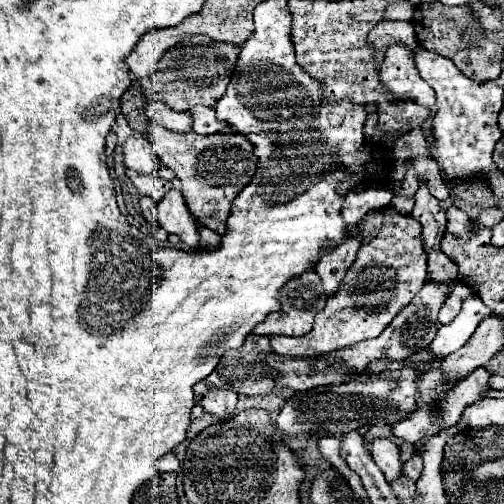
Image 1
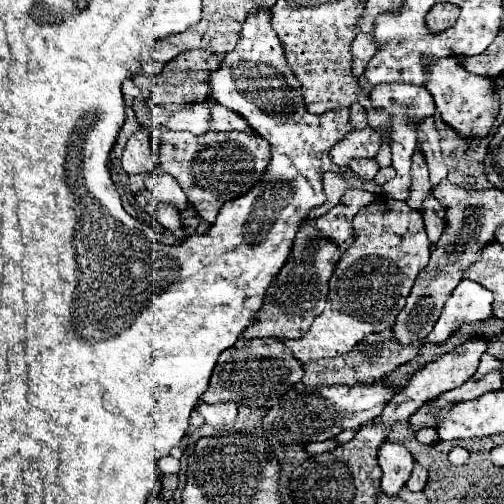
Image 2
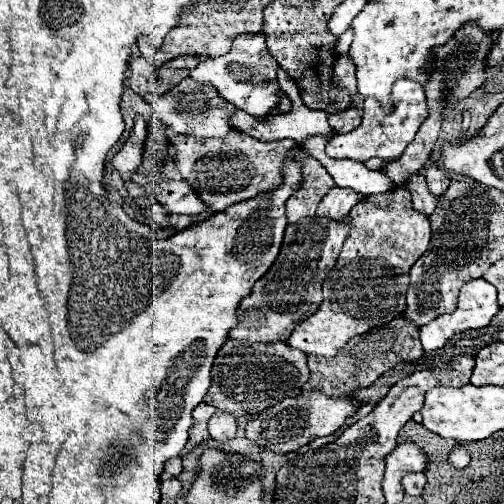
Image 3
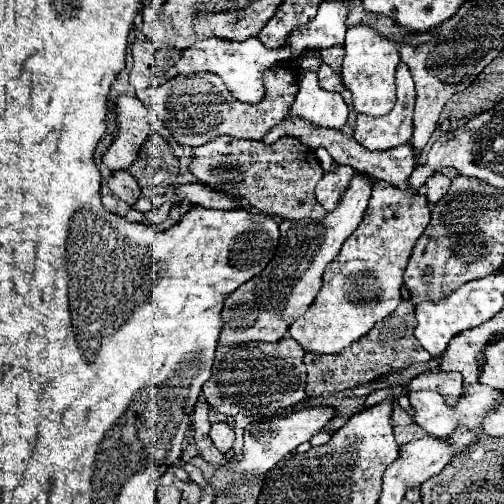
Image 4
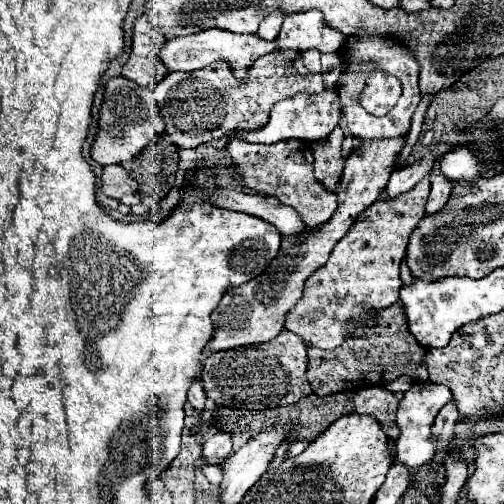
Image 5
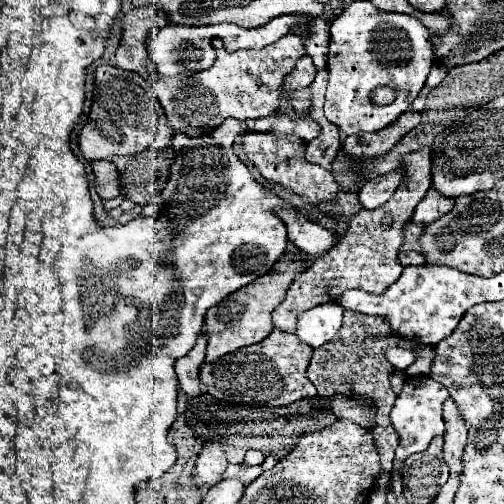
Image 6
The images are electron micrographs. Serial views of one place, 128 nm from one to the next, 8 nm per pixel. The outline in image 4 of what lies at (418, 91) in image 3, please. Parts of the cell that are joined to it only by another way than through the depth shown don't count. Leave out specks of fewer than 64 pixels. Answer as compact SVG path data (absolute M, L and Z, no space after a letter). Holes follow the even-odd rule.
M404 62L398 64L396 68L396 90L398 90L398 102L394 106L394 110L386 116L380 118L372 118L366 114L358 114L356 116L356 128L354 128L354 140L358 144L362 144L368 150L388 150L394 146L400 146L404 142L408 142L412 138L412 116L414 116L414 80L410 74L410 68L406 68Z

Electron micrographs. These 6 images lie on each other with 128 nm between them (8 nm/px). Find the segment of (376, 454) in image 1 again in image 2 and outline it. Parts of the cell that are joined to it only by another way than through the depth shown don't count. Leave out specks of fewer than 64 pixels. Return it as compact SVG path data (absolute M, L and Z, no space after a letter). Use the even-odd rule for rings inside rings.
M384 442L378 450L378 464L382 468L382 492L398 496L414 468L414 458L402 444Z

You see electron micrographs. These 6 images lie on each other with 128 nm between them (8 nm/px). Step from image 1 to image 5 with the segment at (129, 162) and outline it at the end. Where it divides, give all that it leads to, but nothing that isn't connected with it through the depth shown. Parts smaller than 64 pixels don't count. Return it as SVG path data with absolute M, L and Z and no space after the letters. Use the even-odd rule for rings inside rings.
M114 76L104 84L104 102L100 108L98 132L90 150L94 162L106 166L130 160L162 134L164 134L164 120L160 116L160 108L156 108L156 102L152 100L150 86L144 88L124 76Z

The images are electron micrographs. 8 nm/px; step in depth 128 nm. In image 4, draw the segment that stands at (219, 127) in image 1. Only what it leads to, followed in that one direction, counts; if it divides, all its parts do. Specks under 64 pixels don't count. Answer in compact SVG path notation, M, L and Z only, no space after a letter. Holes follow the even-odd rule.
M284 120L278 126L274 126L266 136L264 142L272 144L276 142L280 136L294 136L298 138L302 144L306 144L308 148L326 148L330 152L330 156L338 162L338 164L350 164L356 172L368 172L368 176L376 178L376 180L384 180L396 188L402 188L406 192L414 192L408 188L408 176L416 166L416 154L412 150L412 144L400 144L400 148L390 148L388 152L368 152L364 146L356 144L354 138L344 136L340 130L330 130L330 128L316 128L304 120Z

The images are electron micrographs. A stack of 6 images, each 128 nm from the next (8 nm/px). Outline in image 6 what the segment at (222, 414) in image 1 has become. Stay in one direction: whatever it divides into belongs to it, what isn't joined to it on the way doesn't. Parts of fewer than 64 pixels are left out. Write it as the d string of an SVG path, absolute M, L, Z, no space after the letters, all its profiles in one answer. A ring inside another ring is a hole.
M208 444L198 454L198 460L192 468L192 486L196 488L210 488L222 480L226 470L226 454L222 452L220 444Z

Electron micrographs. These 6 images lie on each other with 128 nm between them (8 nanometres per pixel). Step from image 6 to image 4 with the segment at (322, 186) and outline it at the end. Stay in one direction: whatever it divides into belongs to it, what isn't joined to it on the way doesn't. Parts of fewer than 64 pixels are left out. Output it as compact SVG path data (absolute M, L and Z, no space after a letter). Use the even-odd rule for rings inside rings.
M282 136L278 142L268 146L264 142L230 138L224 154L220 154L220 138L216 138L204 146L194 148L192 156L192 174L210 188L240 196L244 208L256 208L264 214L278 214L286 220L326 216L324 208L320 208L320 202L314 196L314 188L324 170L314 152L292 136Z

